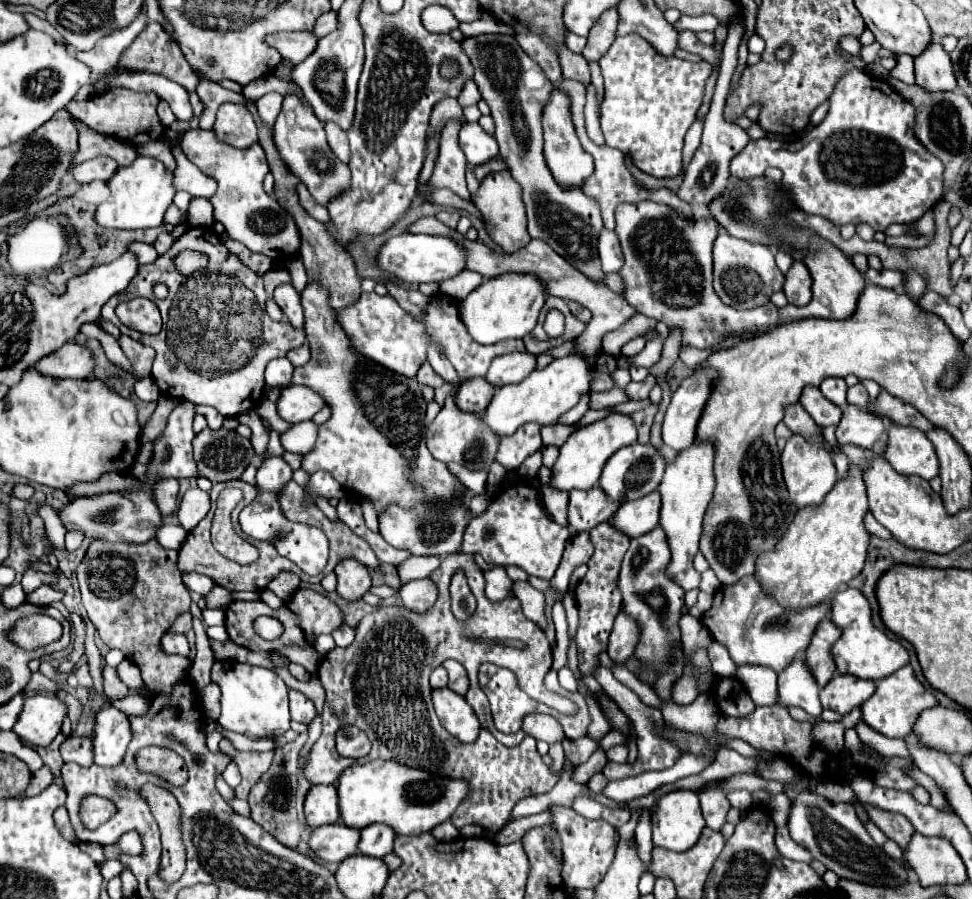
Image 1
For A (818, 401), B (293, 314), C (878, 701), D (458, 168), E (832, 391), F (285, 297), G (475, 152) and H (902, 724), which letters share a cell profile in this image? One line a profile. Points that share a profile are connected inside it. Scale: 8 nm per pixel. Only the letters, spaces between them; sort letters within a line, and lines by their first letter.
A
B F
C H
D
E
G

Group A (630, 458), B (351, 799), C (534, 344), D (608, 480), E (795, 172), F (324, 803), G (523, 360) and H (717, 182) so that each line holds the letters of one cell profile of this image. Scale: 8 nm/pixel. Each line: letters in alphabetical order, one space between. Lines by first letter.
A D
B
C
E
F
G
H

